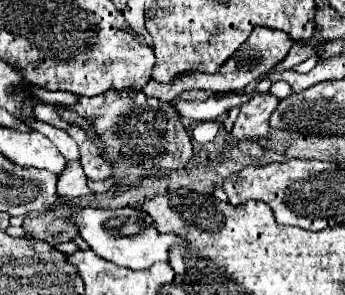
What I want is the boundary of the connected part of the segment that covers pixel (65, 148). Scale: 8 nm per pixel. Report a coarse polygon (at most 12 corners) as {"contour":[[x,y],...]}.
{"contour":[[30,124],[58,148],[66,160],[80,160],[78,144],[60,128]]}

